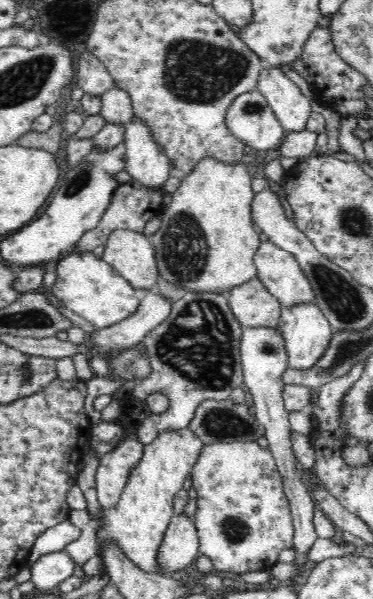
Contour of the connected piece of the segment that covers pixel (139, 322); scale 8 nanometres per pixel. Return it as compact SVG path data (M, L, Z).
M151 290L140 300L139 308L133 316L109 328L98 328L97 334L90 336L94 351L107 356L142 344L150 331L157 328L171 314L172 308L172 300Z

